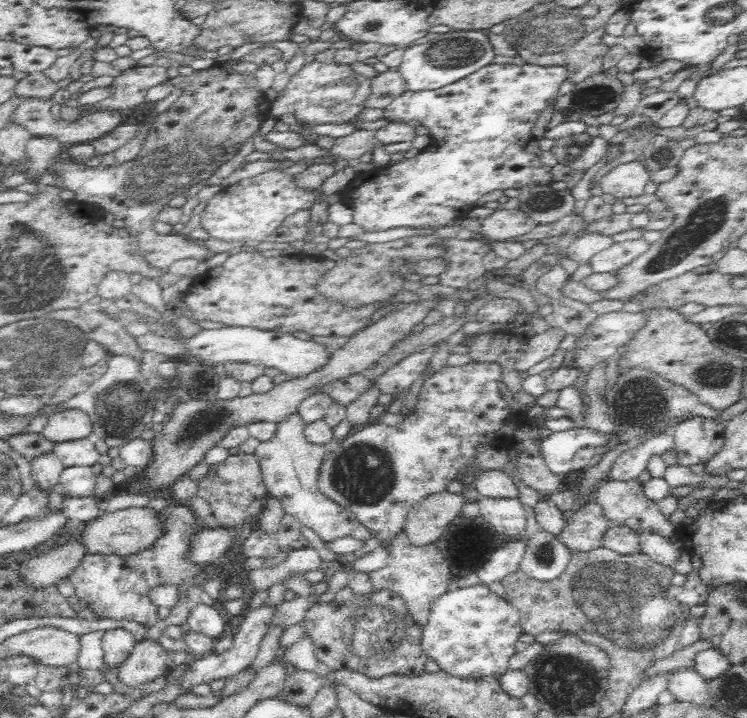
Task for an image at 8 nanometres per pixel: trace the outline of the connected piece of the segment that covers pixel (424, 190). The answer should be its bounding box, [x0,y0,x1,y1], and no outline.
[342,54,568,232]

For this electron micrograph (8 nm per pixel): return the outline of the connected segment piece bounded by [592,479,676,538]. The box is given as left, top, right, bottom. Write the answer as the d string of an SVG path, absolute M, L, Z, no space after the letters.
M636 479L628 482L606 480L605 484L599 486L597 491L594 491L592 500L602 507L604 515L612 524L624 525L634 530L652 531L663 537L670 538L675 535L676 529L674 525L663 515L663 512L659 509L658 502L648 499L644 495L644 484L636 481Z

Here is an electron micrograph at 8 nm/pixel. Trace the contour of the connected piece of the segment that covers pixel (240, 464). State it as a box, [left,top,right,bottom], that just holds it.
[196,451,268,528]

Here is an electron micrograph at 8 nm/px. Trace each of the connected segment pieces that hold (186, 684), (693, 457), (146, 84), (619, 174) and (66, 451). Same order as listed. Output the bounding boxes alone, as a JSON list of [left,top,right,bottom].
[[179,603,276,696],[672,416,726,467],[79,66,168,111],[600,160,651,201],[53,438,101,468]]

